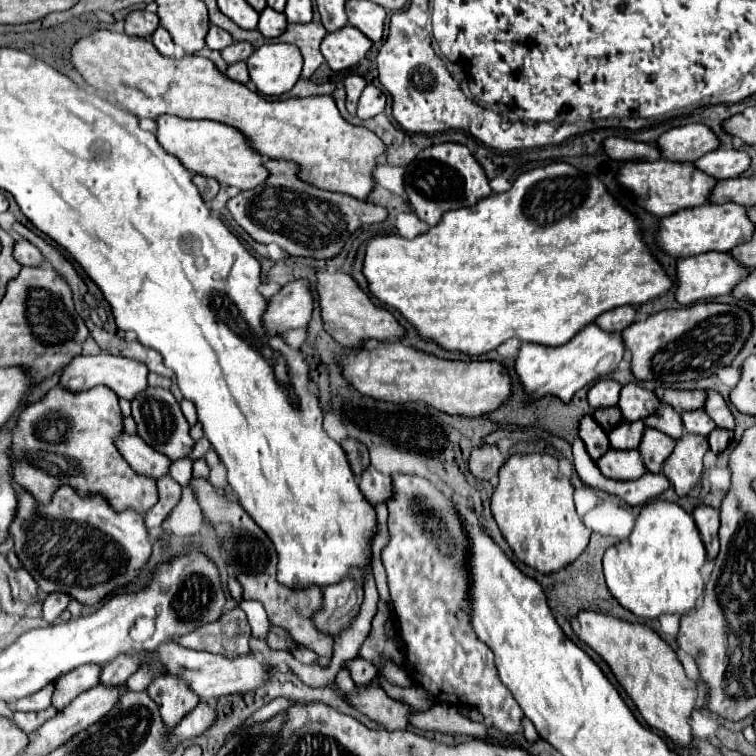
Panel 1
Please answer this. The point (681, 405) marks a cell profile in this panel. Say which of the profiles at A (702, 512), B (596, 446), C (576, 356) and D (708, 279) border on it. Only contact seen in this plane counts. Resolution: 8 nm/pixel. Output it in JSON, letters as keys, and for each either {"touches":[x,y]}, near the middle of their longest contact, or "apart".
{"A":"apart","B":"apart","C":"apart","D":"apart"}

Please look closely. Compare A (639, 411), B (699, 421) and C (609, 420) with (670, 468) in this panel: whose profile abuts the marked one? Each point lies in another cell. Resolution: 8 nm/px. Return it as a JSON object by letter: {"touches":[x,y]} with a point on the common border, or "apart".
{"A":"apart","B":{"touches":[696,434]},"C":"apart"}

